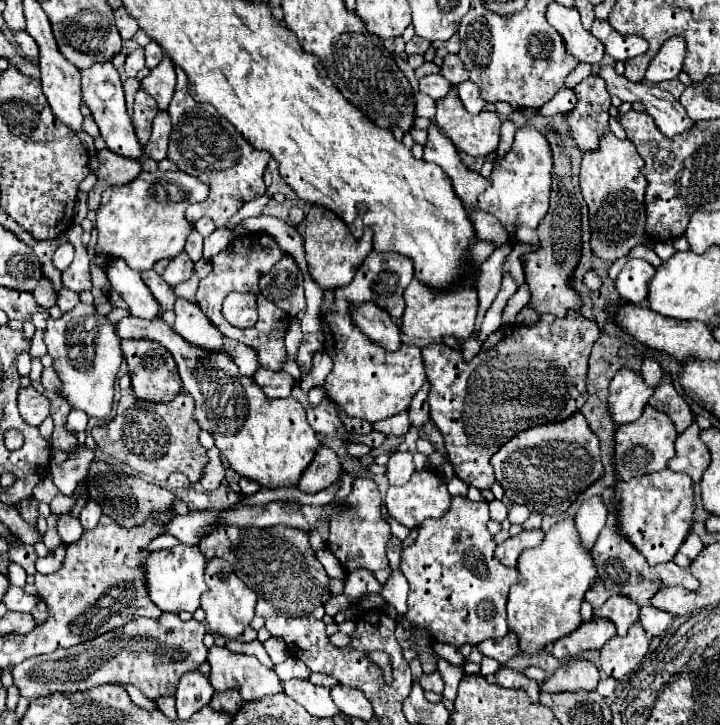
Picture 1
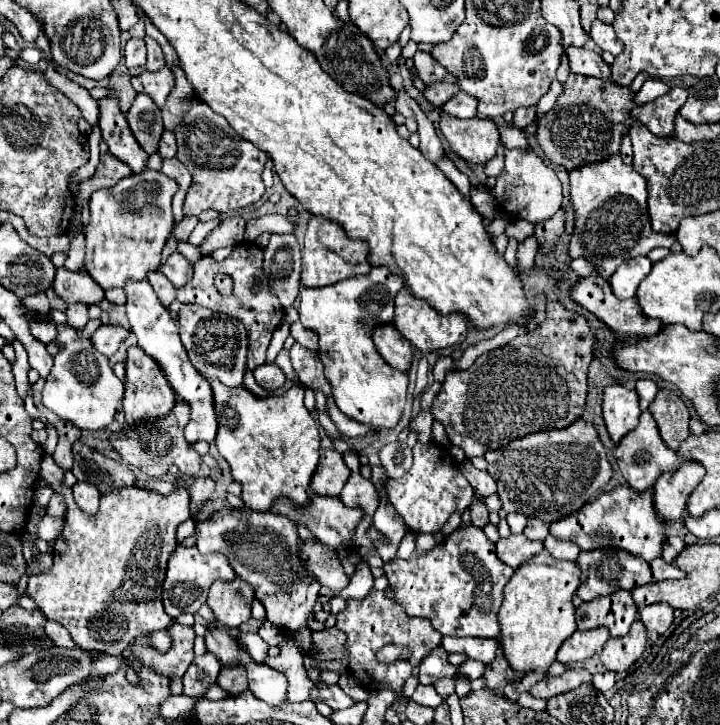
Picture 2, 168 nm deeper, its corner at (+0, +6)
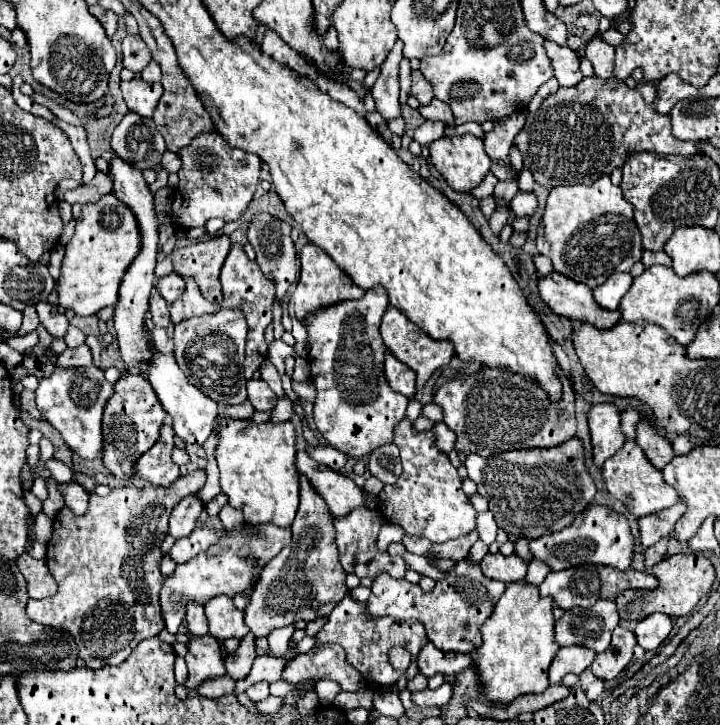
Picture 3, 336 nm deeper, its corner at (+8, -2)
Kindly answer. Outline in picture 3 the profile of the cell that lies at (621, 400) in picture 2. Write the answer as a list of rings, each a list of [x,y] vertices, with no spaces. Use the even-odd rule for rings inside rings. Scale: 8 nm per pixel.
[[[595,404],[591,406],[587,420],[593,446],[593,464],[601,468],[603,462],[625,444],[623,434],[619,432],[621,414],[613,404]]]

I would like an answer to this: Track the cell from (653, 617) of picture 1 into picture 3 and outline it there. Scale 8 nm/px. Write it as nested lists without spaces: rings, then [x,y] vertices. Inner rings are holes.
[[[651,614],[651,616],[647,616],[647,620],[641,620],[635,626],[637,644],[645,650],[657,650],[669,636],[671,628],[673,628],[673,622],[669,616]]]

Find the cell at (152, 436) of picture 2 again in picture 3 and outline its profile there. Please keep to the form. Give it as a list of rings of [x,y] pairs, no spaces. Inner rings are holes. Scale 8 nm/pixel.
[[[161,426],[157,444],[137,460],[139,478],[149,480],[155,486],[171,486],[181,476],[179,466],[171,460],[171,450],[175,448],[173,436],[175,432],[171,426]]]

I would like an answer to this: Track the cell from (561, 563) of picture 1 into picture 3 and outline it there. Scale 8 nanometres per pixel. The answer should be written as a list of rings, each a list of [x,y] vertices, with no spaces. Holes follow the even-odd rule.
[[[525,582],[509,584],[495,604],[493,616],[481,626],[483,644],[473,654],[481,694],[491,704],[507,706],[521,694],[541,694],[549,686],[547,670],[559,650],[553,638],[555,618],[551,610],[553,600],[541,598],[537,586]]]

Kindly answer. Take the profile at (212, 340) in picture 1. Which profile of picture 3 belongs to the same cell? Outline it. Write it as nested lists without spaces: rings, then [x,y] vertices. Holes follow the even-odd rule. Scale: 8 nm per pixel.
[[[239,308],[227,312],[219,310],[215,314],[195,316],[183,320],[175,326],[175,360],[185,376],[195,384],[205,396],[217,404],[243,404],[247,400],[245,376],[243,376],[243,356],[245,356],[245,336],[247,322]]]

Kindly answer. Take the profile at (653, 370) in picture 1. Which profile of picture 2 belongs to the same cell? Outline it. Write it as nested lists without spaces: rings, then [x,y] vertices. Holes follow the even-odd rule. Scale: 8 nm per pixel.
[[[645,378],[645,380],[637,380],[635,390],[637,390],[637,394],[639,394],[641,410],[647,410],[647,406],[651,404],[651,400],[655,398],[655,394],[657,394],[657,390],[659,390],[659,388],[657,388],[657,384],[655,384],[653,380]]]

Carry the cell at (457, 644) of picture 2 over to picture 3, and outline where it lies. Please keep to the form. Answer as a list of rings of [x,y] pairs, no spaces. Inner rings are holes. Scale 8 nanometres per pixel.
[[[427,642],[419,656],[417,656],[417,666],[419,672],[427,678],[435,676],[435,674],[443,674],[443,676],[453,676],[463,672],[465,668],[469,668],[473,662],[471,656],[467,654],[453,654],[453,652],[439,652],[431,642]]]

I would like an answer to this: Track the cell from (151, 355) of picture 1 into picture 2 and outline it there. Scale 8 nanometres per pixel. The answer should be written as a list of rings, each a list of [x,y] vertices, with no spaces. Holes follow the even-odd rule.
[[[139,346],[127,348],[127,376],[125,376],[125,394],[123,394],[125,426],[149,418],[165,416],[167,412],[171,412],[173,404],[175,404],[175,392],[171,384],[167,384],[167,378],[163,376],[159,364],[151,356],[147,356]]]

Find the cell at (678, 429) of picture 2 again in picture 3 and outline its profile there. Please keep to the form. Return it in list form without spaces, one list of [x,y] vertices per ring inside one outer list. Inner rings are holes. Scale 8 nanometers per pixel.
[[[641,420],[637,424],[637,438],[635,442],[639,444],[639,448],[645,452],[647,460],[657,468],[657,470],[663,470],[665,464],[669,460],[673,460],[673,448],[669,444],[669,440],[665,440],[657,428],[651,426],[649,420]]]

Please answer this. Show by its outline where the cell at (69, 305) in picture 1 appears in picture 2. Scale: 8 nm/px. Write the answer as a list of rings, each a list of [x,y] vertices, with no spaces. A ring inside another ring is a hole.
[[[81,302],[69,304],[65,314],[67,314],[67,324],[73,326],[73,328],[85,328],[85,324],[89,322],[89,316],[87,316],[87,304],[81,304]]]

